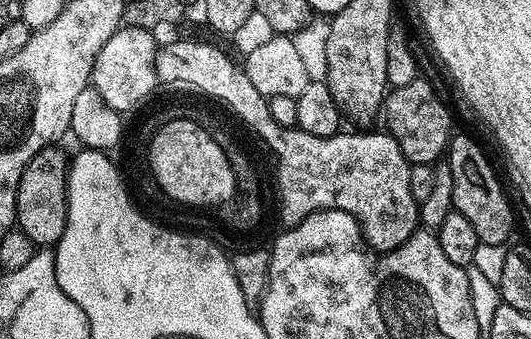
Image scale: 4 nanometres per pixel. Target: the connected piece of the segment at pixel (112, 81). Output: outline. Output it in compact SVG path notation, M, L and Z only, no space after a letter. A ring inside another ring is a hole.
M121 27L117 29L110 39L106 39L106 47L98 51L96 62L92 68L91 88L106 99L116 108L121 115L130 114L137 108L142 99L149 99L153 96L155 86L154 78L154 37L146 29L138 27Z

